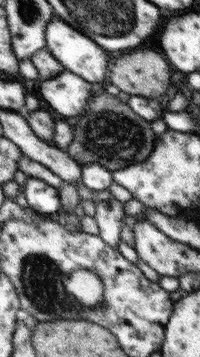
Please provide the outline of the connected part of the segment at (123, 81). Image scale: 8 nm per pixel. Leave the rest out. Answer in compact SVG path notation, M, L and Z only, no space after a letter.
M139 50L118 58L109 75L111 84L121 91L153 100L163 96L171 84L169 62L153 50Z

